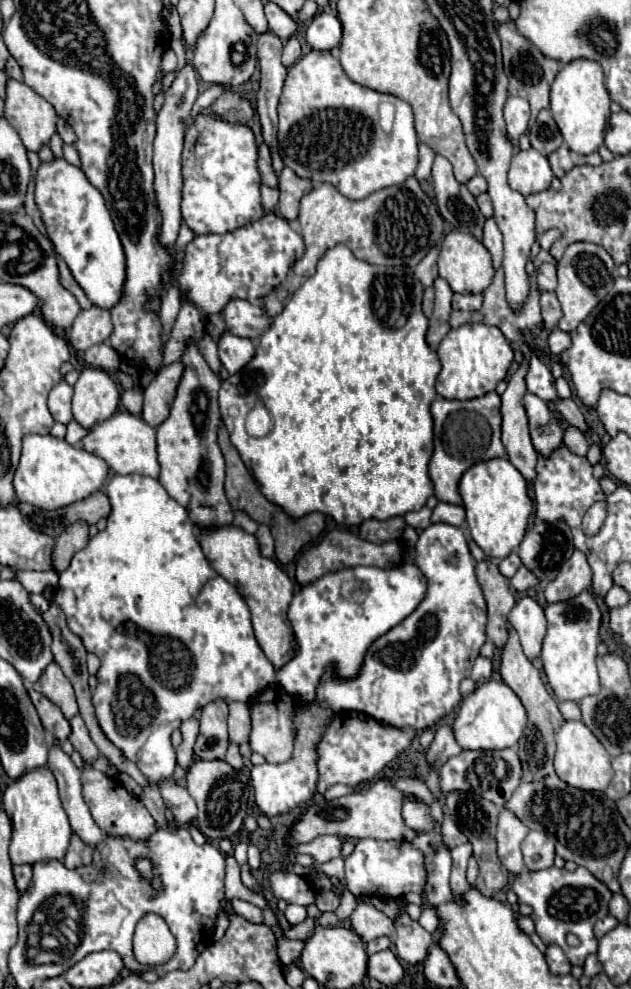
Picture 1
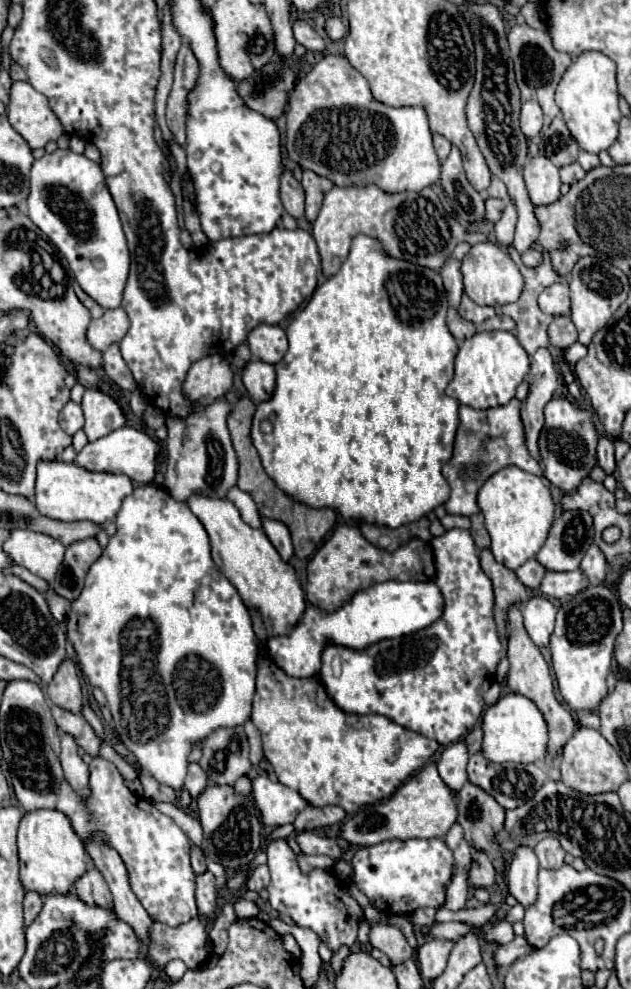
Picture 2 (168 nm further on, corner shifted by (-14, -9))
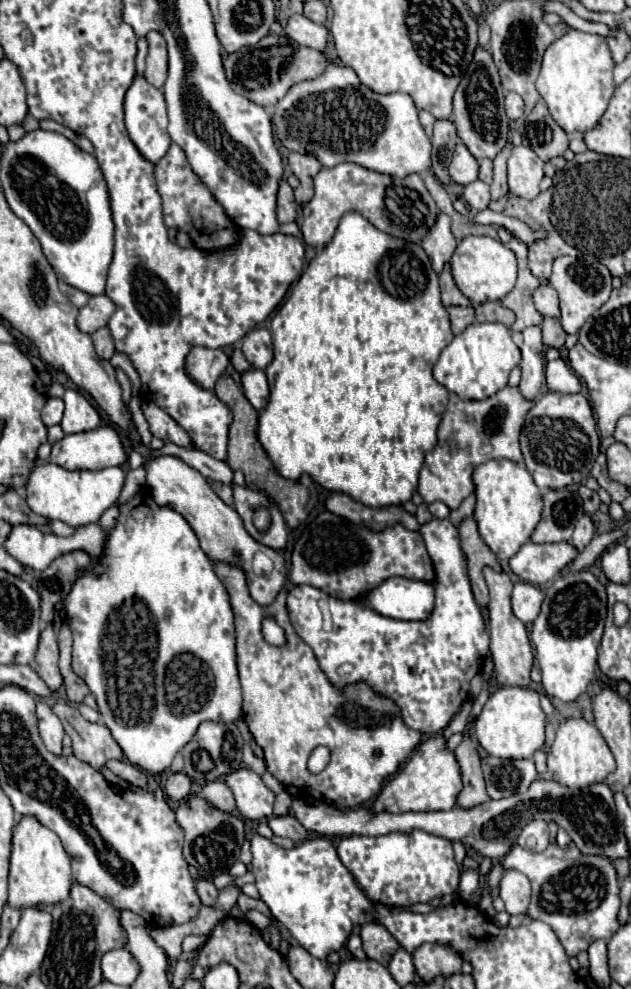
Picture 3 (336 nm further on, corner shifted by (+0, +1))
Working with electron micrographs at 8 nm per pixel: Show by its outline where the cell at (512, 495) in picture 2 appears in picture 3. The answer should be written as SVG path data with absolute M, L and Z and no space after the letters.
M488 460L486 464L480 464L474 470L472 480L476 486L474 520L478 522L480 538L506 568L506 562L520 550L522 544L530 540L530 534L540 522L540 514L542 514L540 490L534 484L532 474L524 466L512 460Z

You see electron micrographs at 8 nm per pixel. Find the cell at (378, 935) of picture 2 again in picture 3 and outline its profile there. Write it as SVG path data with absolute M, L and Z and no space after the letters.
M380 922L362 924L360 936L362 936L364 950L366 950L368 958L372 958L384 966L388 964L388 960L392 958L396 948L400 948L398 940Z

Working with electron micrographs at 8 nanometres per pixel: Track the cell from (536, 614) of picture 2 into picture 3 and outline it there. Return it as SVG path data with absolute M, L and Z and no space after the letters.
M516 582L512 592L512 612L520 622L530 624L540 614L542 600L544 600L544 594L538 586L528 582Z

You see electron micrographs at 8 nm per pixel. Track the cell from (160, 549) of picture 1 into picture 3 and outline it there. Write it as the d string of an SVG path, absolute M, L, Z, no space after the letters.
M146 488L138 490L130 502L118 504L118 510L120 510L120 516L116 520L116 526L112 528L112 532L108 534L108 538L104 542L102 556L96 562L92 562L90 568L84 568L84 570L78 572L78 578L76 578L70 594L64 600L64 604L66 604L66 624L70 626L72 638L74 638L72 670L88 684L90 692L94 694L94 698L98 702L102 722L108 726L114 740L120 744L128 762L132 762L134 766L148 770L152 774L162 774L170 768L174 754L178 750L182 750L182 746L188 744L188 740L192 740L200 722L204 722L204 720L236 722L238 716L242 714L242 688L240 688L238 670L236 670L234 614L232 614L232 608L230 608L226 588L222 586L222 582L214 574L212 562L202 552L194 530L190 528L190 524L186 522L186 518L182 514L178 514L176 510L172 510L168 506L158 506L154 502L152 494Z

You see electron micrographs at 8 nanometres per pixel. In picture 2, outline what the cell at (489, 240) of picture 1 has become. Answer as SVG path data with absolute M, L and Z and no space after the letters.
M510 198L506 202L506 208L502 210L502 218L496 222L494 226L494 234L496 234L496 240L502 244L502 246L510 246L512 244L512 238L514 238L514 226L516 226L516 218L518 218L518 212L516 212L516 206L514 206L514 200Z

